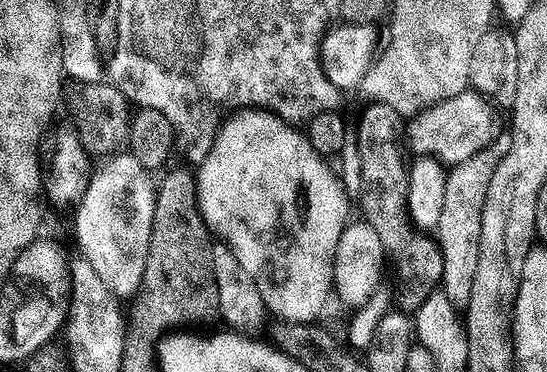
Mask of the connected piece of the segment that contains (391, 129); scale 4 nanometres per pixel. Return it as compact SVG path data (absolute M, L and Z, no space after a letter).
M378 102L372 104L359 116L359 157L361 158L361 178L363 185L357 197L357 203L363 207L362 219L373 230L377 230L377 238L381 238L381 246L389 257L389 268L395 271L395 288L393 300L404 313L415 314L423 303L440 287L443 278L443 251L439 249L439 241L434 235L424 234L412 223L407 208L407 174L409 160L403 157L405 152L405 120L393 106L385 106Z

